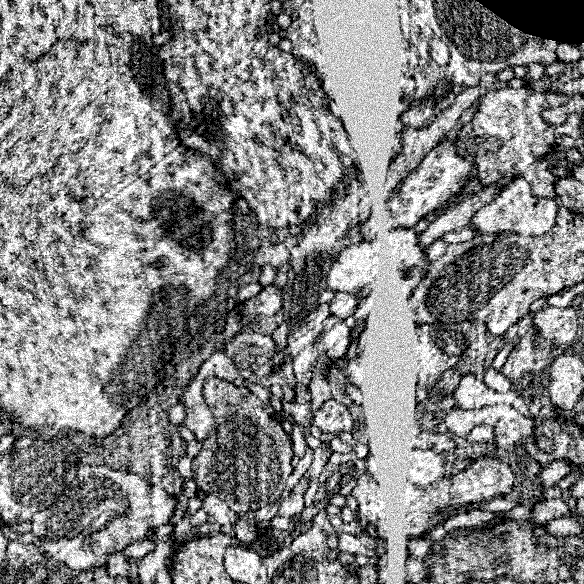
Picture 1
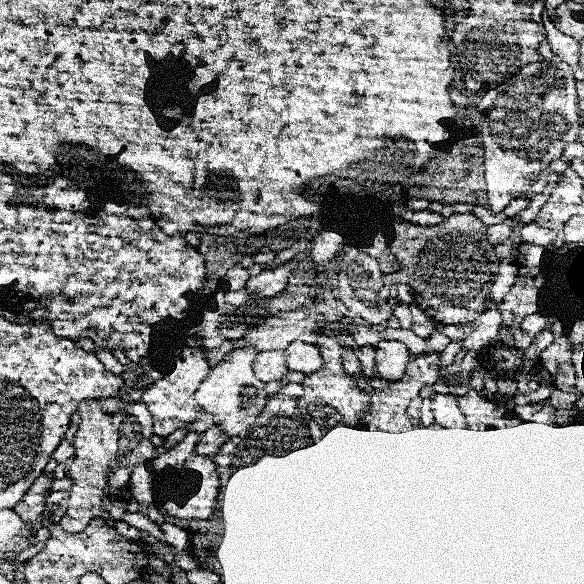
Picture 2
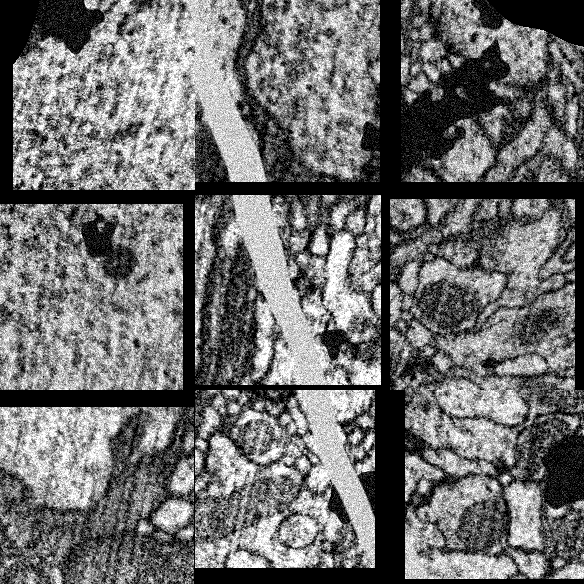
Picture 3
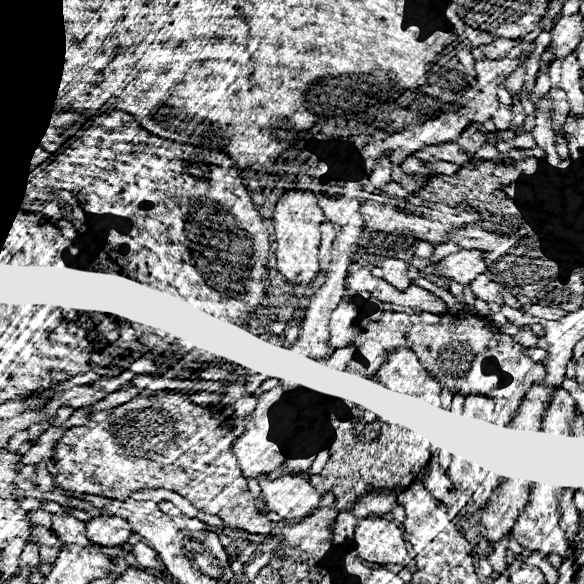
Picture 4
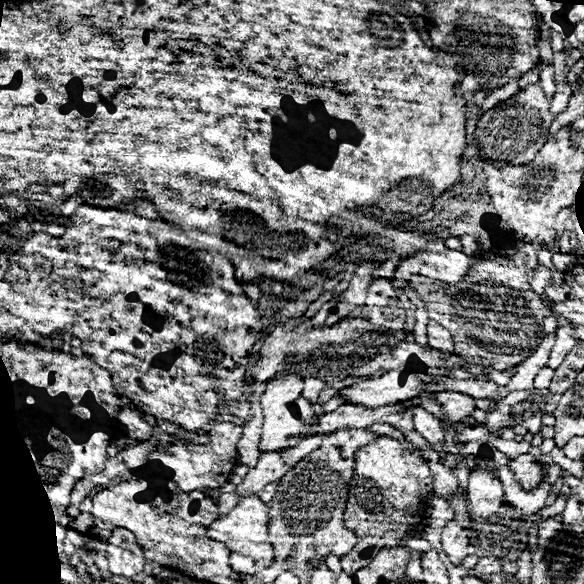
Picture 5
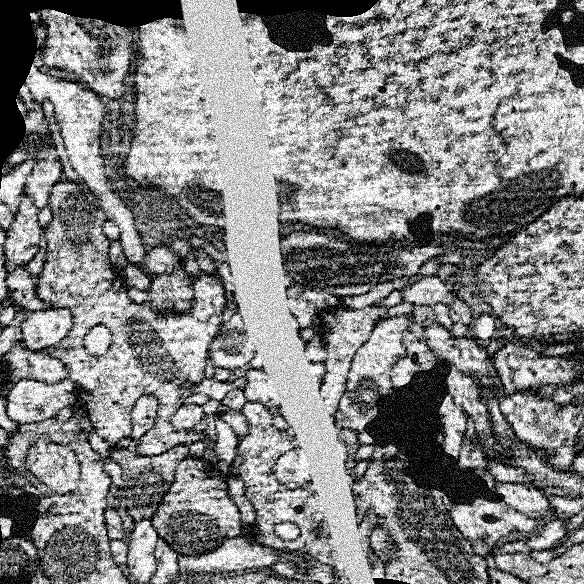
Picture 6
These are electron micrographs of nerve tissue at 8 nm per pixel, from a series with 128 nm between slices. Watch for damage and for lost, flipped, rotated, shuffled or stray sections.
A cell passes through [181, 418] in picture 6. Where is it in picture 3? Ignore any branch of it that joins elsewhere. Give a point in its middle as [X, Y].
[319, 477]

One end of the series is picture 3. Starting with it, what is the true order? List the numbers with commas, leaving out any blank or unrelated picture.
3, 6, 2, 1, 5, 4

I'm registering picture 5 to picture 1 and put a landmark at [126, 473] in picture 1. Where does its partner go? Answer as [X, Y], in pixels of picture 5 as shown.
[503, 209]

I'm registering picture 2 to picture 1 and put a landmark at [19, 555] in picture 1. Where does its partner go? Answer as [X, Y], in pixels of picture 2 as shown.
[563, 49]

